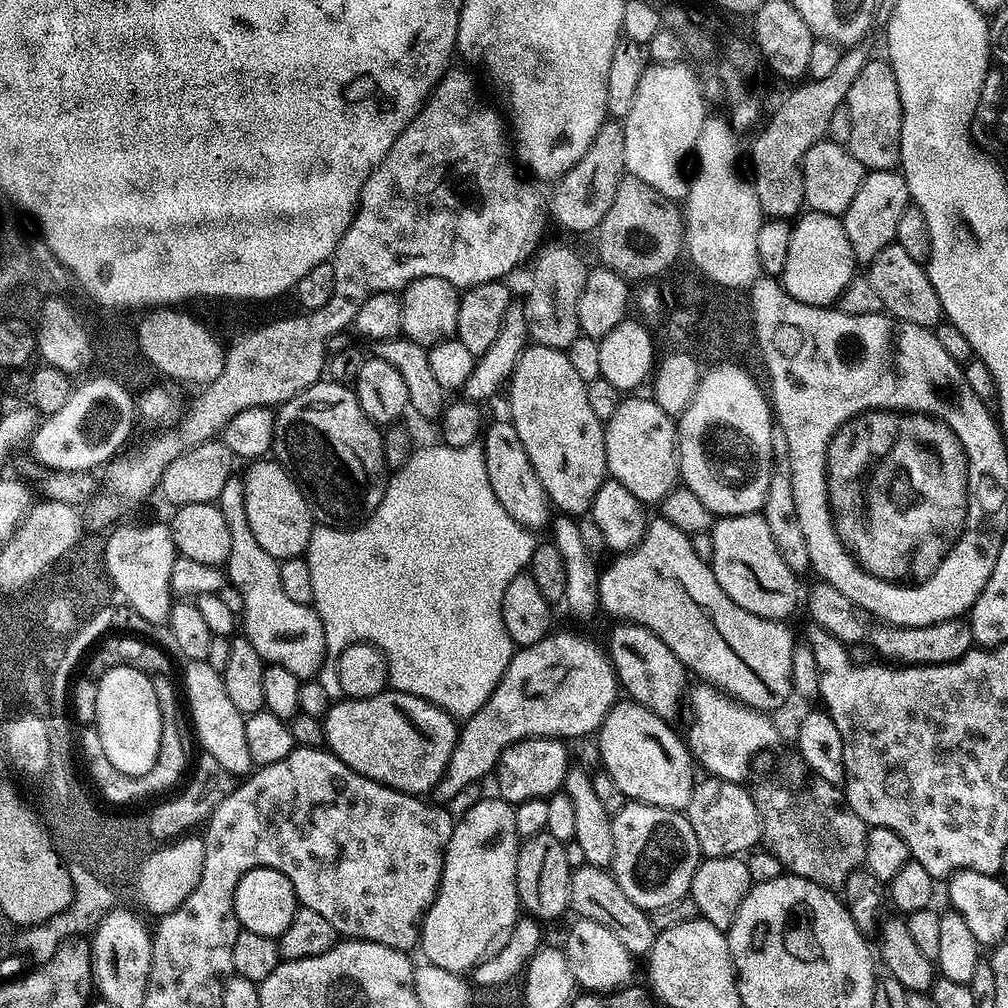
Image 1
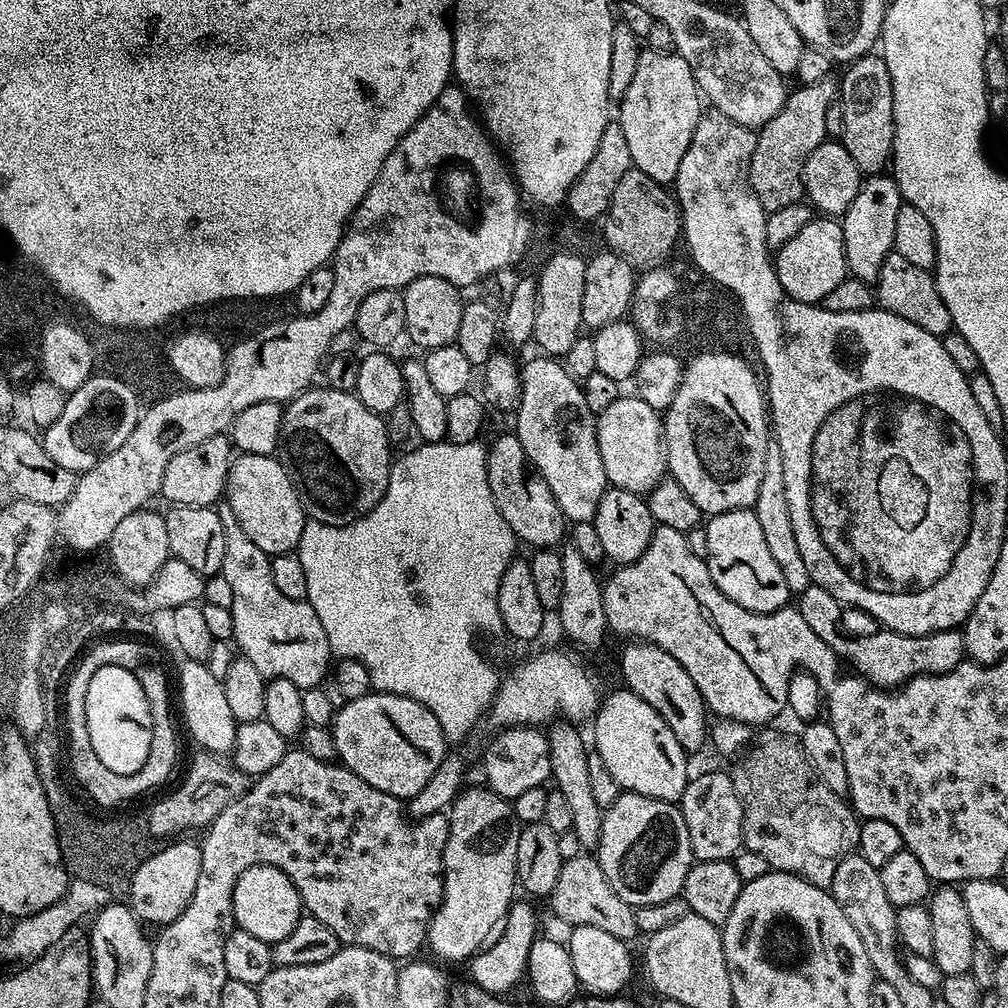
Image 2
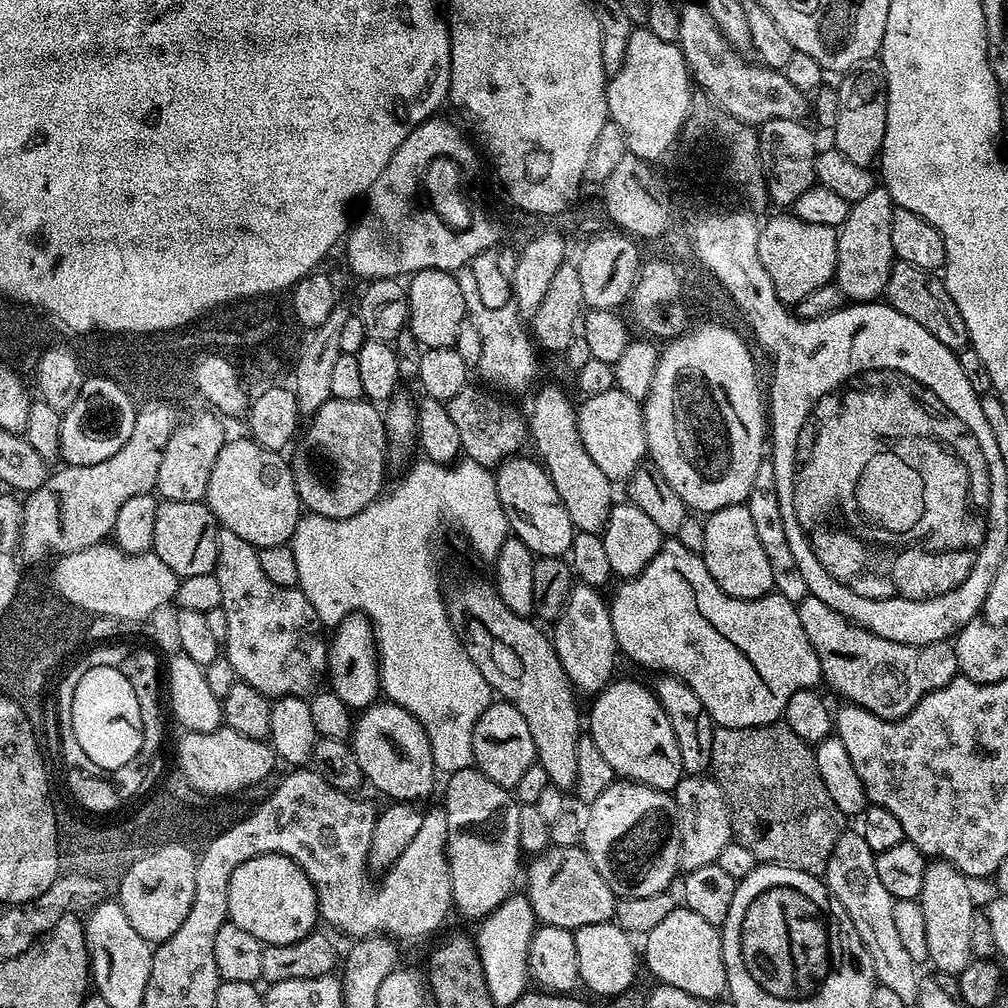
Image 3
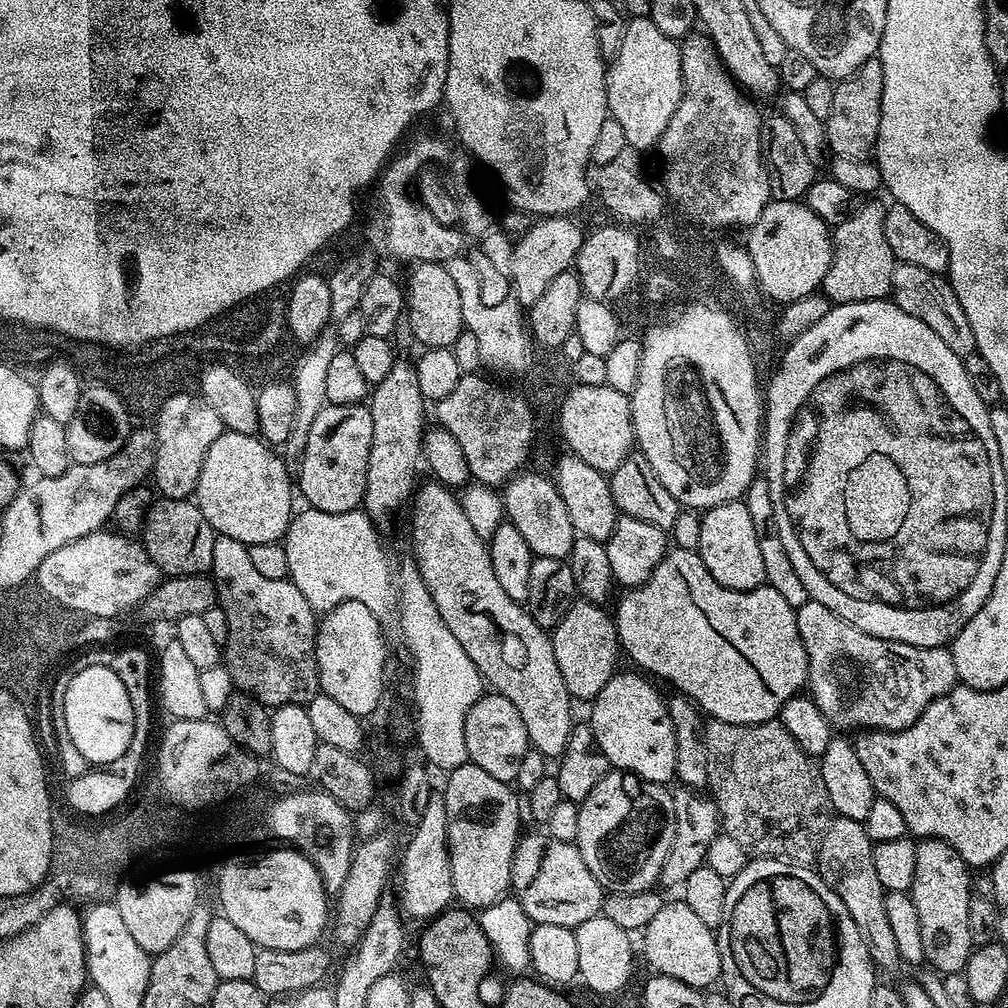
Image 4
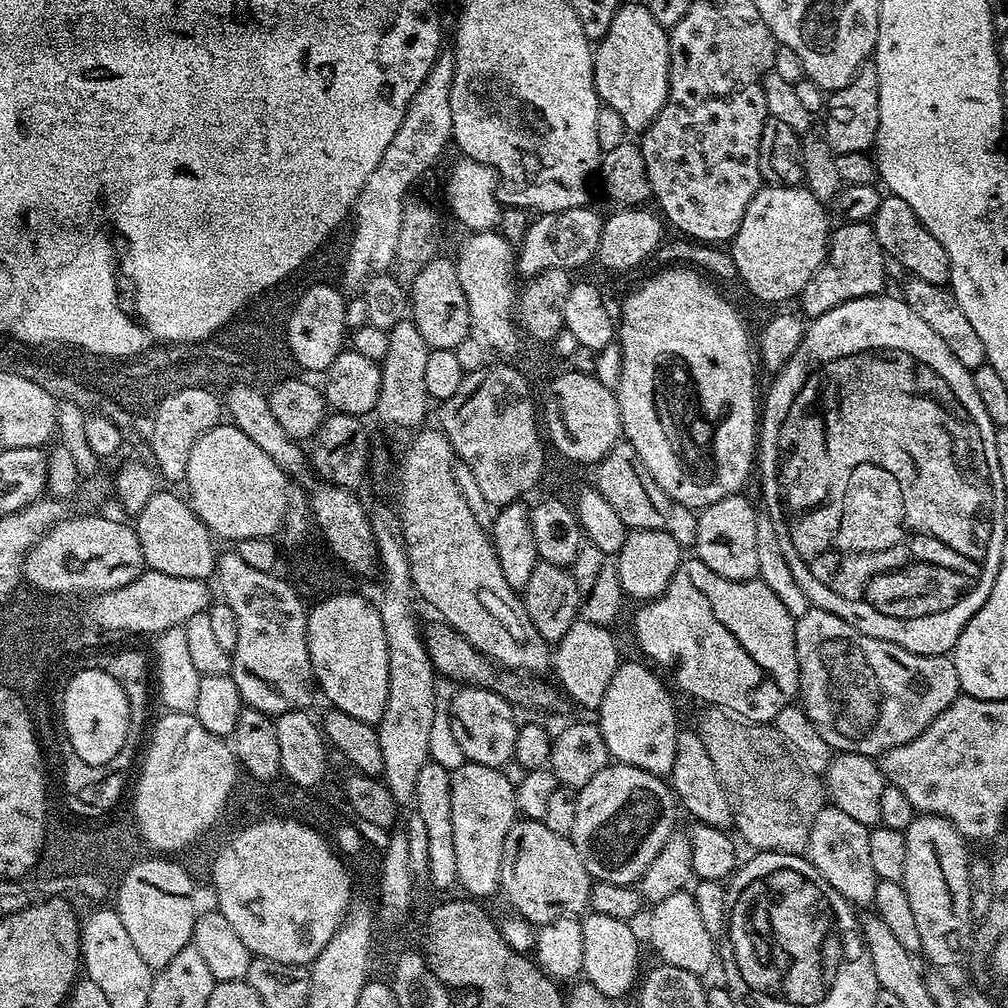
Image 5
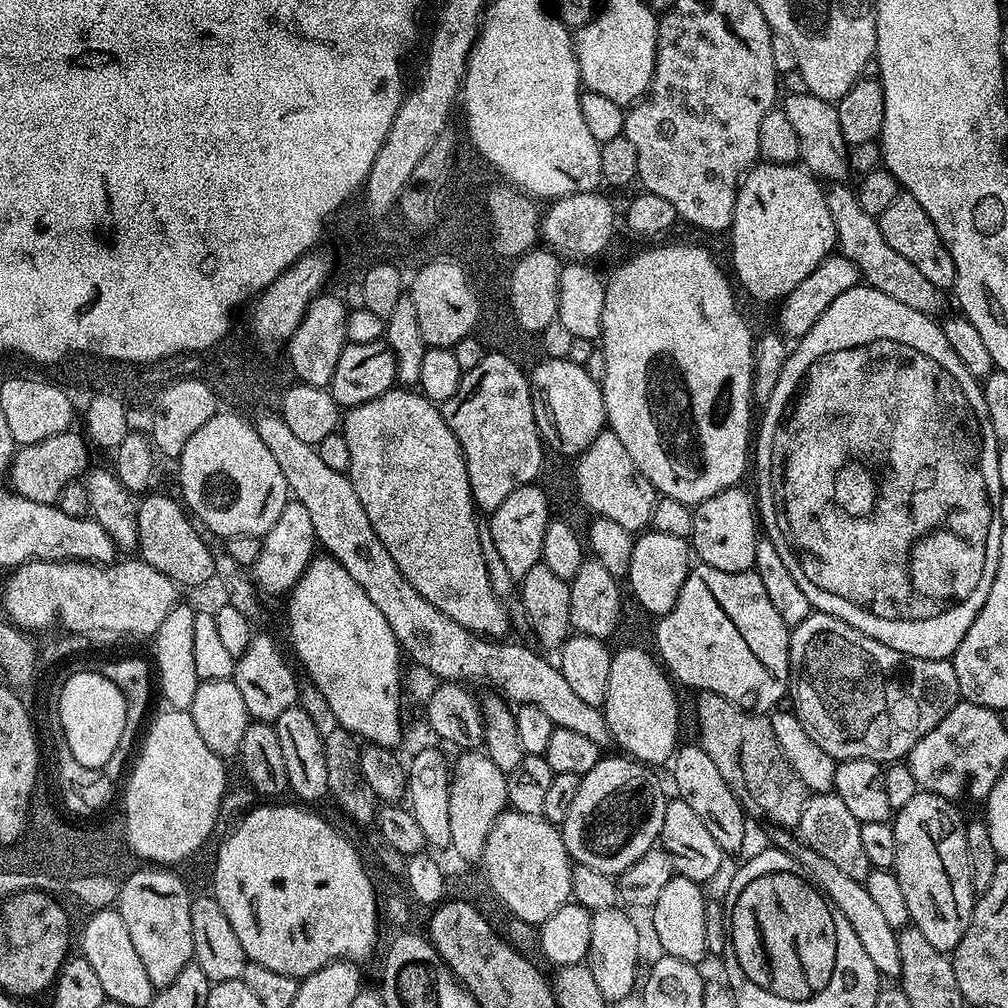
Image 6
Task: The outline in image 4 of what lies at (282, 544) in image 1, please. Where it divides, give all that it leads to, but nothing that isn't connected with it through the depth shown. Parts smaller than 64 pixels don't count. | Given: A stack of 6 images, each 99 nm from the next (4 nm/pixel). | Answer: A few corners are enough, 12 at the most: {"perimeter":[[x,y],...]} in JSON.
{"perimeter":[[226,430],[194,503],[213,532],[283,541],[294,480],[259,435]]}

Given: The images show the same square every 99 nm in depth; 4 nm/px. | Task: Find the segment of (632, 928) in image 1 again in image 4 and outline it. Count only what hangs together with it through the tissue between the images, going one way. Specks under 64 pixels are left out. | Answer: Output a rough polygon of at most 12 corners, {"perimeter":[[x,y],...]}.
{"perimeter":[[521,835],[511,891],[573,930],[606,895],[575,843]]}

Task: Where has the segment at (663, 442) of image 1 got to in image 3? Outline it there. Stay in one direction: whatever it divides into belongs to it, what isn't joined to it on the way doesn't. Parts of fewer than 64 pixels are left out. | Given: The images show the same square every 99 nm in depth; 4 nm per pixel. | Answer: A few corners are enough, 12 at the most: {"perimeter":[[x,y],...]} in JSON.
{"perimeter":[[621,388],[579,405],[586,454],[613,482],[645,463],[641,401]]}

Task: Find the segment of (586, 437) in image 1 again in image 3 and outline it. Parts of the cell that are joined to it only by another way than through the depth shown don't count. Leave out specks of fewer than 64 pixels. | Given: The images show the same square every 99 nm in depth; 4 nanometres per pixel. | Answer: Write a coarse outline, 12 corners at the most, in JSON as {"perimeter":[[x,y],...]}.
{"perimeter":[[542,389],[530,444],[576,531],[603,533],[614,503],[582,446],[577,409]]}

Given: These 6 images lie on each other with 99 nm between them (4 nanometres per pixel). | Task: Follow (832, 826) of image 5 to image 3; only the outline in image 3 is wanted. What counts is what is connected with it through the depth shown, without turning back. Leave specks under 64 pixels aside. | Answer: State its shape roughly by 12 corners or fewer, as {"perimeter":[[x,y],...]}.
{"perimeter":[[863,835],[839,836],[824,875],[879,984],[912,1006],[918,965]]}

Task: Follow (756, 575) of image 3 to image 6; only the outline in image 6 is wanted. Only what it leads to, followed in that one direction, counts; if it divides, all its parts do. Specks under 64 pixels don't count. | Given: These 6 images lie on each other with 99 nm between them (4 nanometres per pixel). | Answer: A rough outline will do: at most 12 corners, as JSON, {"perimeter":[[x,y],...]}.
{"perimeter":[[728,488],[695,505],[690,548],[714,570],[754,565],[758,512]]}

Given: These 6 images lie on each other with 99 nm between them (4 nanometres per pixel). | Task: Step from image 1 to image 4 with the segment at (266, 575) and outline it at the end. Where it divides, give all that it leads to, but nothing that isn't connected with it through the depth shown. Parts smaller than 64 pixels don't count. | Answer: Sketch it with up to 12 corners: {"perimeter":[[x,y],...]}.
{"perimeter":[[216,537],[233,685],[270,710],[321,695],[318,613]]}

